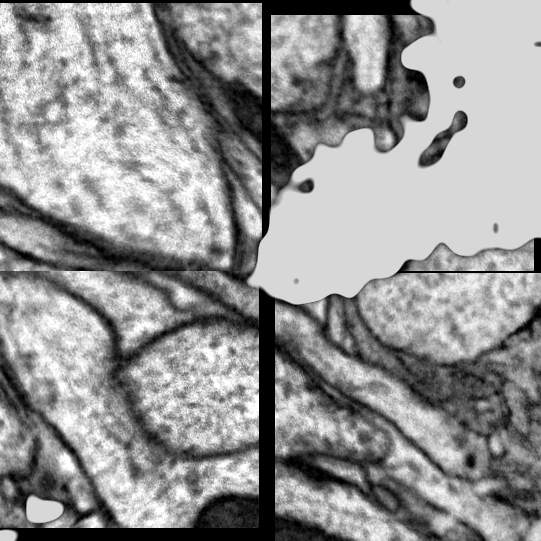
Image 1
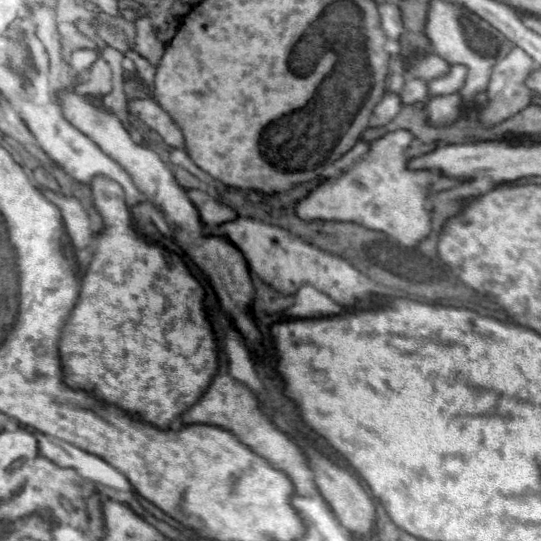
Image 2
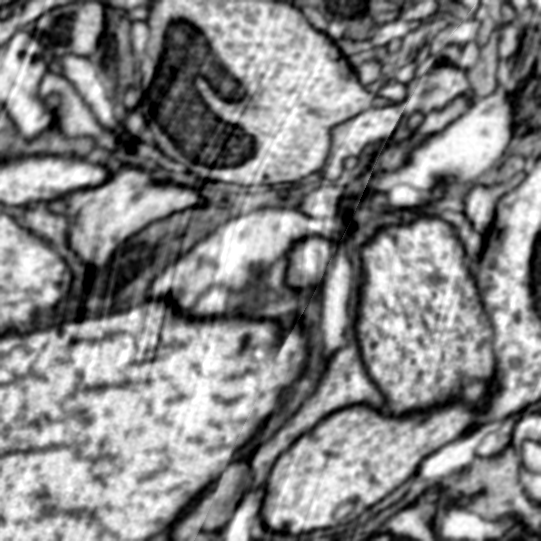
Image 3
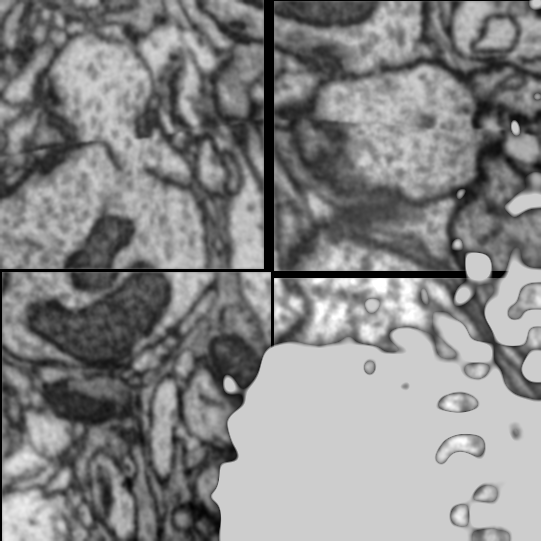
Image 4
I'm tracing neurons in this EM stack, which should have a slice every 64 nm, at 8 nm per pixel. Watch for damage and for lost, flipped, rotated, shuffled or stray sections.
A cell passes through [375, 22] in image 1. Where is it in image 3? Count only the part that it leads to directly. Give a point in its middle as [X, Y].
[16, 184]

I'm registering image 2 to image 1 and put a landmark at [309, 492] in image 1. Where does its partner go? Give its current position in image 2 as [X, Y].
[49, 256]

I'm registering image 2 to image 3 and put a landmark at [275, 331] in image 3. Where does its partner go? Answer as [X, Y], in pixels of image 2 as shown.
[266, 328]

